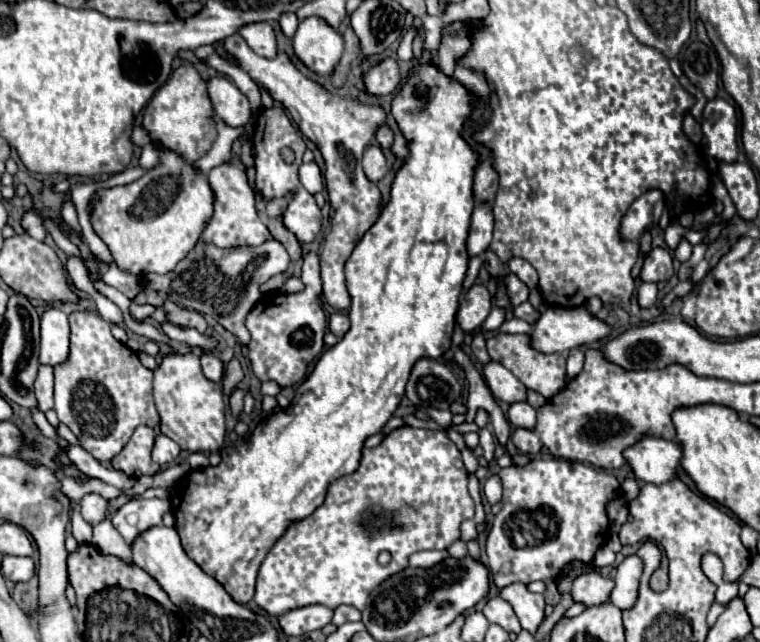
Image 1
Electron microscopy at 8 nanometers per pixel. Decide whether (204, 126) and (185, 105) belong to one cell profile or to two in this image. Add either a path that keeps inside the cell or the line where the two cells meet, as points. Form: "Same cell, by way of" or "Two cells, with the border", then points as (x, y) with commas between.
Same cell, by way of (192, 122)

